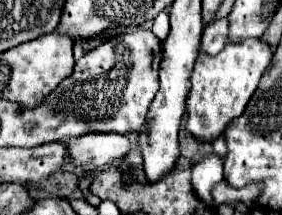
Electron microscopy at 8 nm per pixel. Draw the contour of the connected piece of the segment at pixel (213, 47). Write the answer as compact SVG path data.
M221 17L221 19L215 19L211 23L205 25L203 29L203 39L201 39L201 49L209 55L215 55L221 51L221 47L225 45L229 37L229 19L227 17Z

